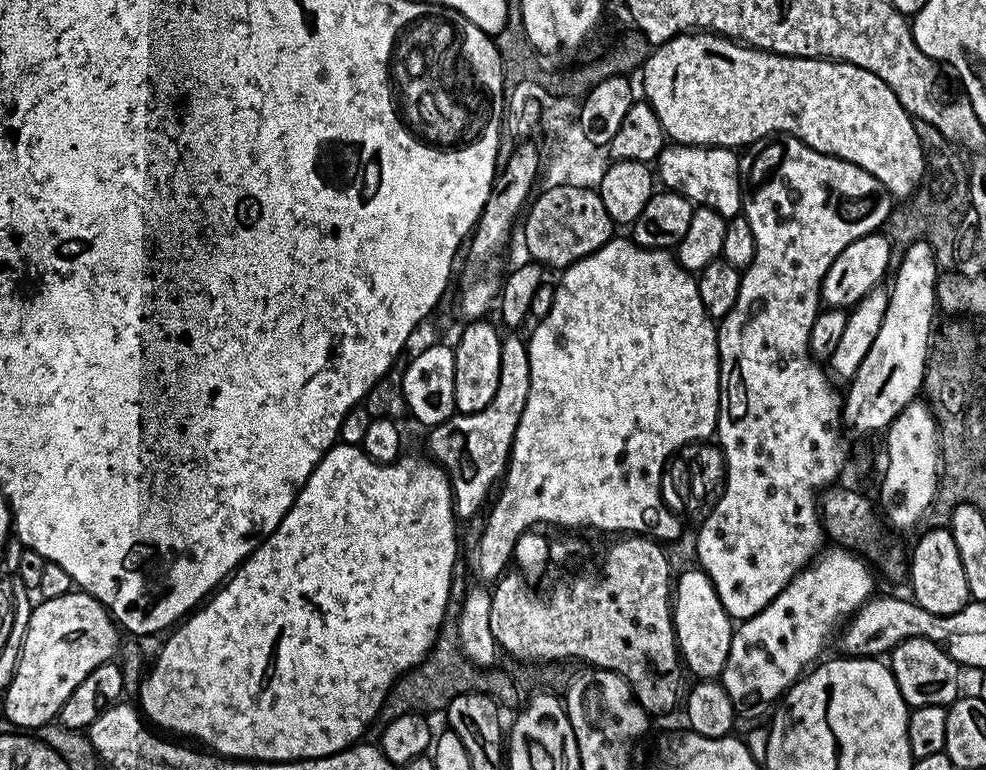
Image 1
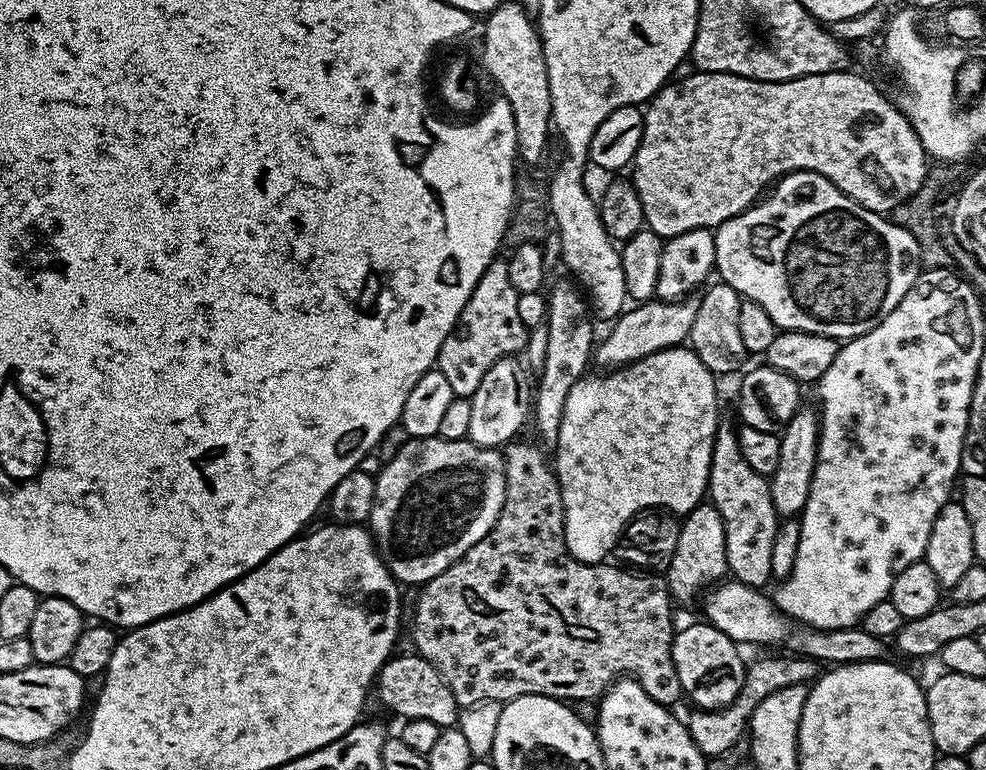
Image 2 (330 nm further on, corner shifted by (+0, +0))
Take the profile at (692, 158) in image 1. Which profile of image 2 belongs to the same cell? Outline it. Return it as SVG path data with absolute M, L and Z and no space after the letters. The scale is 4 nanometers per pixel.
M789 172L780 177L771 192L772 197L769 200L761 199L755 206L726 222L722 222L720 227L715 229L715 271L718 276L720 272L719 279L723 283L729 284L741 298L758 302L758 306L762 306L762 310L766 310L766 314L770 314L777 329L786 332L820 334L831 340L843 342L865 336L870 330L874 330L874 326L878 326L878 322L882 322L882 318L886 318L886 314L890 314L890 310L894 310L894 306L898 306L898 302L902 302L902 298L908 293L910 286L914 286L916 277L922 271L919 246L918 242L914 240L914 235L903 229L902 226L894 224L887 215L863 208L858 202L854 202L849 196L842 194L842 190L838 190L838 186L834 186L826 177L817 172Z

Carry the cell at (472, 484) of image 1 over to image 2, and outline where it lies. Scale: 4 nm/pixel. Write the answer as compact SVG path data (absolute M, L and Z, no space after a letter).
M439 434L409 439L392 461L376 473L374 506L367 518L376 547L388 565L388 571L401 585L430 583L442 570L461 560L498 522L502 502L506 498L506 466L497 449L480 448L469 443L464 447L459 440L444 440Z

